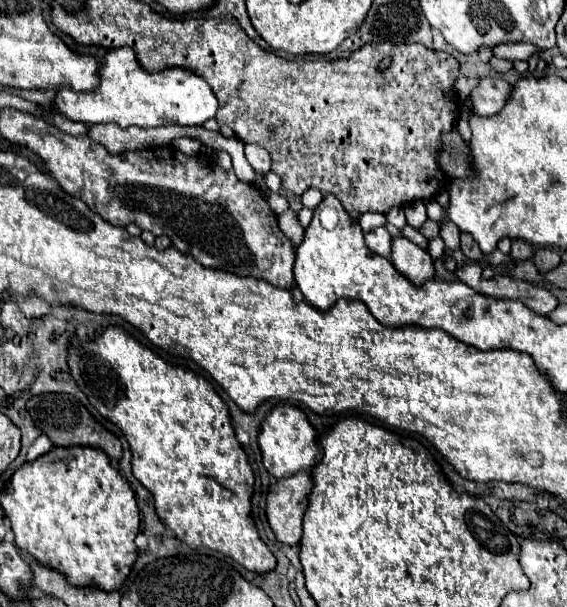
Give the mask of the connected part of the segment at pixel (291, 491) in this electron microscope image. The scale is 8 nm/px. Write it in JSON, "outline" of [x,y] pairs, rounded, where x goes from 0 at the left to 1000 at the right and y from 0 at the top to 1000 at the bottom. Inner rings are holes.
{"outline":[[[531,774],[520,784],[492,787],[471,814],[471,860],[492,893],[520,900],[531,890],[531,853],[549,811],[549,784]]]}

